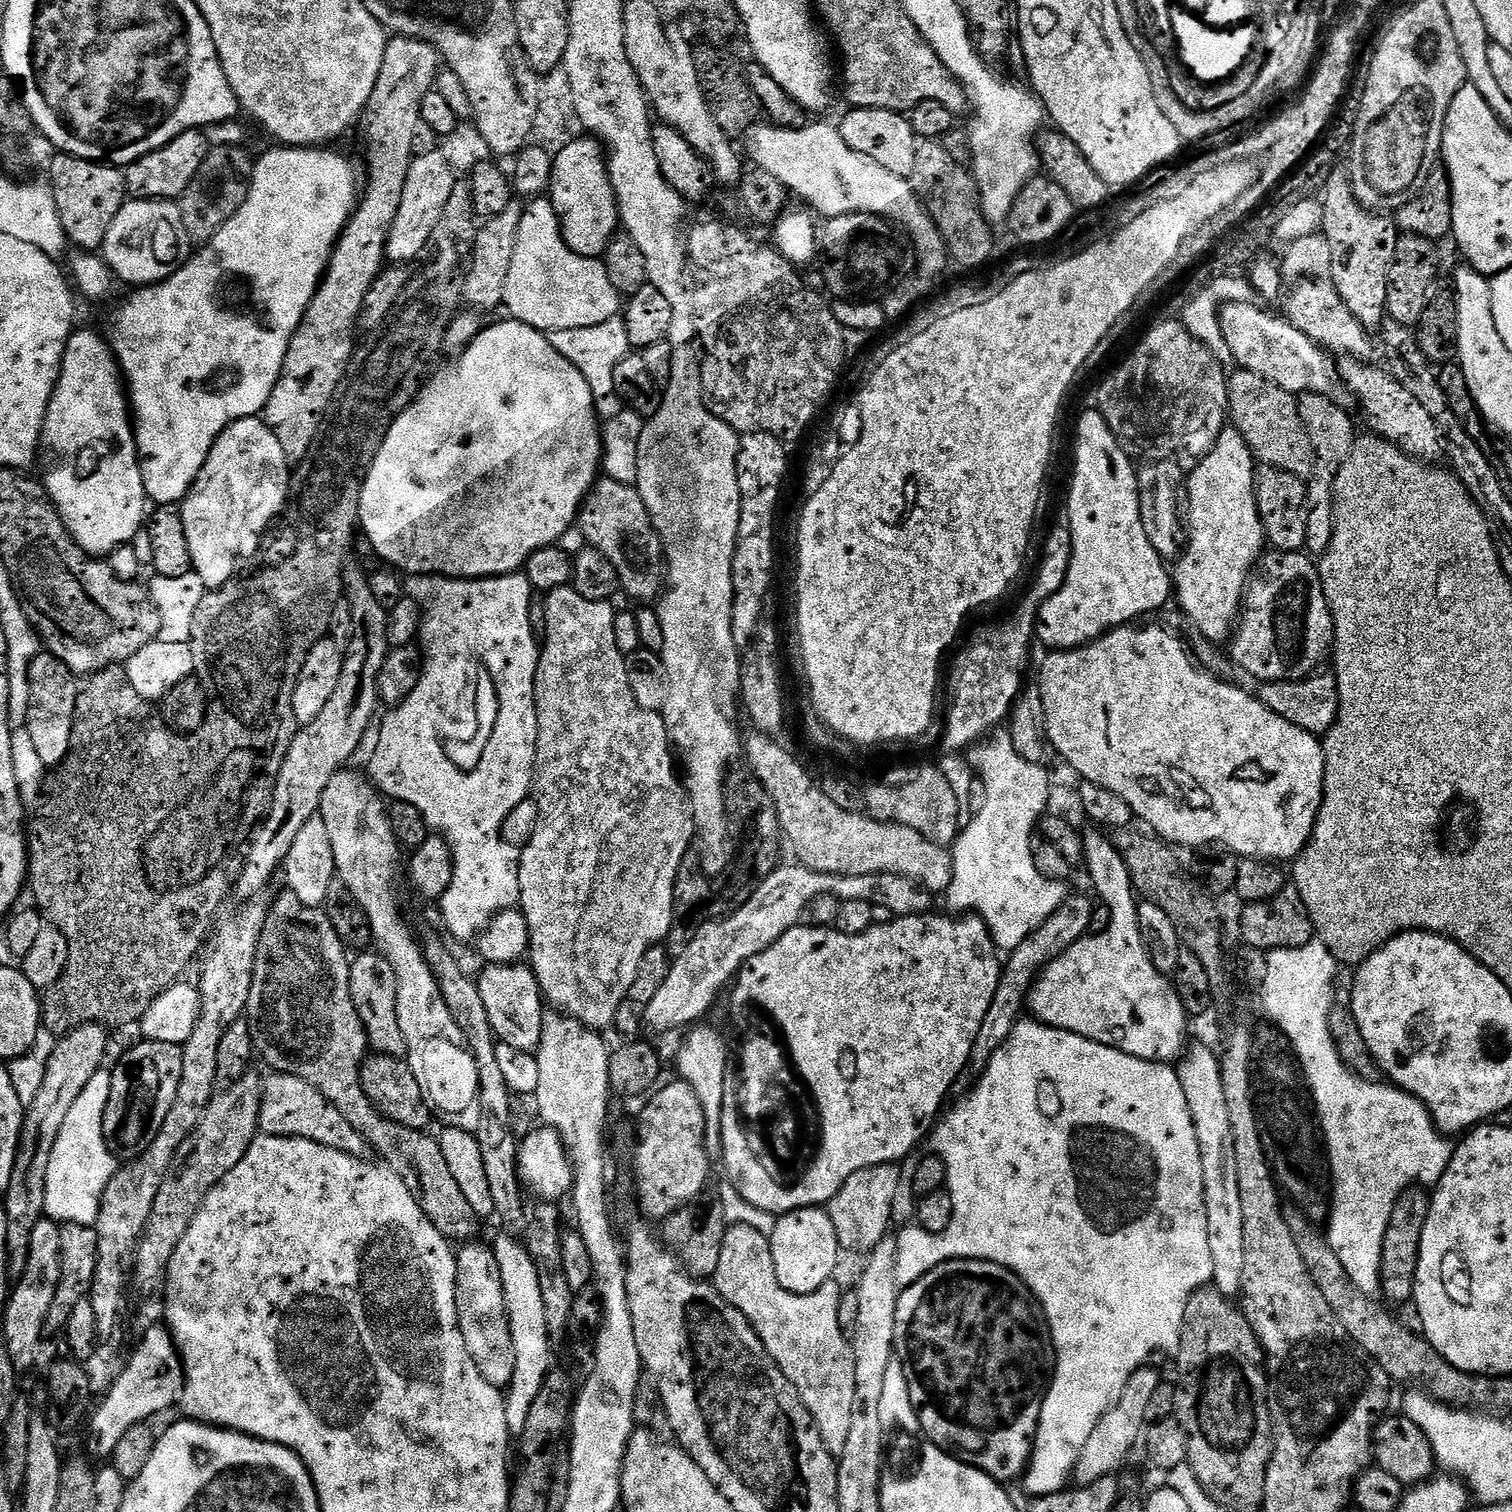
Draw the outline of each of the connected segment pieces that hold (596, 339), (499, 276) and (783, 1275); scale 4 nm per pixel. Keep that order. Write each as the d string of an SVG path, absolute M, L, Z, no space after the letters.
M619 315L610 318L606 322L598 322L598 326L582 326L578 330L558 330L547 333L548 341L578 370L582 370L582 378L590 382L590 390L594 394L594 406L597 417L607 422L614 418L622 410L618 394L614 390L614 366L622 362L622 358L630 355L630 345L626 326Z
M513 198L502 214L489 216L476 229L472 254L464 273L463 303L472 308L500 308L504 302L506 274L510 274L510 258L514 258L514 242L518 238L518 226L524 217L525 205Z
M823 1207L800 1208L797 1212L785 1212L779 1217L778 1226L771 1236L774 1270L778 1274L778 1282L786 1290L794 1294L810 1294L833 1279L832 1271L842 1257L842 1249L838 1242L838 1234L834 1230L834 1222L830 1222L827 1211Z

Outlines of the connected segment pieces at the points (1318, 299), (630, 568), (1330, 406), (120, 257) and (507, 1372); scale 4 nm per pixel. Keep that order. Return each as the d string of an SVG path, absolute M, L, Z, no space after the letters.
M1307 279L1297 283L1294 289L1296 290L1288 300L1286 312L1286 319L1294 327L1302 330L1302 334L1309 336L1329 353L1340 352L1339 354L1354 356L1365 362L1373 359L1369 329L1362 327L1358 318L1350 312L1350 306L1346 306L1331 279Z
M597 479L580 508L578 527L587 543L601 551L614 566L623 595L640 600L636 602L652 602L661 595L666 584L664 544L652 525L646 502L642 502L633 485Z
M1322 392L1299 393L1296 405L1300 411L1302 422L1310 434L1310 442L1314 446L1316 455L1316 471L1307 477L1308 486L1308 513L1306 514L1306 542L1304 548L1313 557L1323 556L1325 550L1330 546L1330 538L1334 538L1334 482L1342 462L1350 454L1354 442L1358 438L1358 431L1352 425L1348 412L1340 404L1332 401L1331 395Z
M129 199L118 210L114 222L110 222L110 230L104 239L102 259L112 270L117 281L125 280L131 286L160 284L170 278L188 260L190 241L186 234L186 226L182 223L182 210L179 203L170 200L137 200Z
M468 1242L456 1252L456 1309L458 1326L474 1358L474 1366L490 1382L501 1390L507 1389L514 1378L514 1342L510 1338L510 1322L506 1314L506 1298L502 1288L502 1270L498 1270L498 1258L491 1247Z

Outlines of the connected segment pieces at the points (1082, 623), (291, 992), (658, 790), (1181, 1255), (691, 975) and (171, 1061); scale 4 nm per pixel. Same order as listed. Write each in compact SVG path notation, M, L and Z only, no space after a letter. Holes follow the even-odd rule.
M1095 410L1082 413L1076 424L1076 473L1072 476L1072 493L1068 496L1066 517L1066 523L1072 529L1073 554L1064 584L1040 606L1035 628L1035 635L1049 650L1083 648L1113 628L1131 625L1135 616L1158 611L1167 602L1168 596L1170 600L1173 595L1174 580L1169 565L1160 557L1158 550L1150 546L1146 530L1142 530L1137 471L1133 457L1124 453L1106 426L1106 418Z
M287 890L275 901L271 901L268 917L262 930L262 938L256 947L254 962L254 978L250 986L250 998L246 1009L248 1029L252 1032L252 1047L269 1064L272 1072L285 1072L291 1076L310 1082L362 1134L365 1145L377 1152L379 1159L393 1168L406 1182L406 1186L416 1196L418 1206L434 1222L434 1226L450 1242L468 1242L479 1230L481 1221L474 1214L470 1202L458 1187L458 1181L450 1171L450 1165L442 1155L442 1146L435 1135L427 1136L427 1131L419 1128L407 1128L398 1122L388 1120L366 1098L360 1086L360 1070L364 1066L365 1057L369 1055L368 1035L364 1029L362 1018L358 1018L358 1010L354 1010L354 998L350 998L350 955L344 949L336 928L330 917L324 913L323 907L306 906L306 902L298 902L294 893Z
M572 586L559 588L547 593L546 638L540 648L540 661L536 667L536 713L538 714L538 742L536 743L536 766L532 773L532 792L538 806L538 826L530 842L520 849L520 869L518 886L520 903L518 905L528 923L530 941L530 967L536 974L541 993L553 1009L565 1016L573 1016L585 1028L593 1030L611 1029L616 1023L618 1006L627 1000L630 986L638 978L638 966L646 958L646 950L663 945L670 934L672 925L672 907L674 906L674 882L685 856L698 833L692 801L688 798L688 789L678 775L678 768L672 765L674 748L668 738L664 717L659 712L642 710L630 694L630 682L626 678L626 658L614 642L615 607L609 601L591 601L575 591Z
M1032 1018L1017 1024L1012 1036L1006 1038L1003 1049L990 1058L971 1092L950 1108L935 1125L930 1144L932 1140L931 1151L942 1158L948 1171L946 1190L954 1202L954 1218L948 1232L956 1232L956 1248L960 1251L957 1253L966 1260L989 1260L1010 1269L1044 1308L1044 1316L1052 1327L1052 1345L1056 1347L1056 1372L1042 1402L1036 1441L1032 1444L1032 1457L1024 1470L1022 1485L1032 1498L1063 1492L1102 1414L1106 1414L1122 1390L1126 1390L1126 1382L1151 1361L1148 1359L1155 1352L1175 1353L1179 1349L1180 1331L1184 1329L1186 1306L1192 1294L1212 1284L1214 1261L1210 1258L1202 1154L1198 1150L1198 1134L1194 1134L1194 1118L1190 1118L1190 1106L1186 1106L1186 1094L1182 1094L1179 1071L1171 1063L1134 1058L1122 1054L1122 1050L1102 1046Z
M799 862L785 863L769 874L753 890L752 897L743 901L729 916L709 920L695 929L688 941L686 950L672 960L672 969L666 974L666 982L658 989L658 994L650 998L644 1015L645 1025L656 1032L672 1032L675 1028L687 1029L695 1025L712 1008L712 1003L720 996L720 991L728 983L737 979L742 965L754 954L762 954L782 934L786 934L800 924L802 910L818 896L830 896L839 900L857 900L870 902L873 908L885 908L889 917L923 916L931 913L933 893L923 884L906 878L902 874L879 872L878 874L826 874L812 872ZM696 1020L696 1021L695 1021ZM688 1024L688 1025L687 1025Z
M144 1040L139 1042L111 1069L110 1098L104 1111L104 1136L108 1139L108 1148L116 1155L117 1161L132 1160L162 1130L162 1121L174 1098L178 1098L178 1082L182 1082L181 1045L168 1042Z

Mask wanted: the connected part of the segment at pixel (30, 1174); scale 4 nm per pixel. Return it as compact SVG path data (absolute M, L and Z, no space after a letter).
M83 1024L74 1031L59 1037L46 1066L46 1075L38 1094L29 1101L24 1113L22 1134L19 1138L18 1157L14 1162L10 1186L2 1196L2 1207L7 1218L7 1256L9 1273L19 1278L29 1260L31 1235L42 1220L46 1200L46 1175L50 1168L54 1145L61 1134L62 1125L70 1109L82 1091L89 1085L100 1067L105 1063L109 1032L101 1024Z

